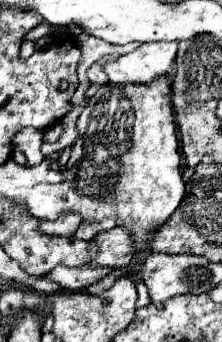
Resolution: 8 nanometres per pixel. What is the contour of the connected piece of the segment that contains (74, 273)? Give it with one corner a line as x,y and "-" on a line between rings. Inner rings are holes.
58,266
52,272
48,272
46,278
60,284
64,290
82,290
82,288
98,282
102,276
106,276
110,272
112,272
112,268
90,268
90,266
66,268
66,266

